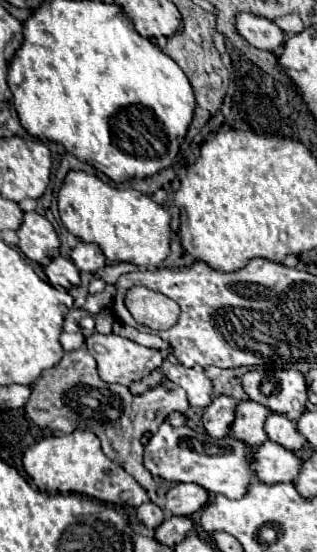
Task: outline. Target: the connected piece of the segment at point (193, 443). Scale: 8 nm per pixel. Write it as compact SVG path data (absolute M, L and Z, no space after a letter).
M165 421L159 431L149 439L143 463L155 477L163 477L175 483L197 483L209 493L221 493L229 499L241 499L247 495L247 487L255 477L251 469L253 453L253 447L235 437L213 439L205 433L189 429L187 425L173 427Z

